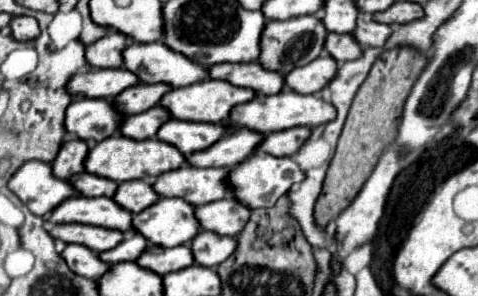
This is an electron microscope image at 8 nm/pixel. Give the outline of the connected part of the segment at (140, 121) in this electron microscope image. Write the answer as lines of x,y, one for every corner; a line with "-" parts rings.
155,106
147,112
127,116
127,120
123,120
123,124
121,124
121,134
127,136
127,138
133,138
133,140
155,138
161,124
167,122
169,118
171,118
171,114
169,114
167,108

